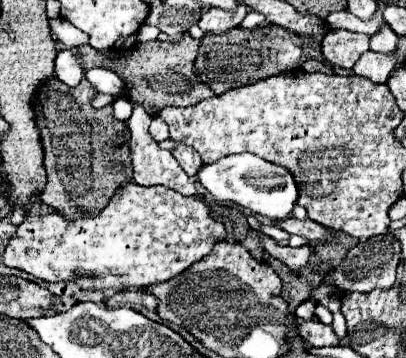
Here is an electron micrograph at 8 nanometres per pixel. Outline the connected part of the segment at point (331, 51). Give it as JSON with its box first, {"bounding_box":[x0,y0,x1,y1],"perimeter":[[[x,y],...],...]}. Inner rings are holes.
{"bounding_box":[322,29,370,69],"perimeter":[[[342,29],[330,31],[322,41],[322,55],[332,65],[338,65],[342,69],[352,69],[354,63],[360,59],[360,55],[370,49],[368,39],[370,39],[368,35],[350,33]]]}

